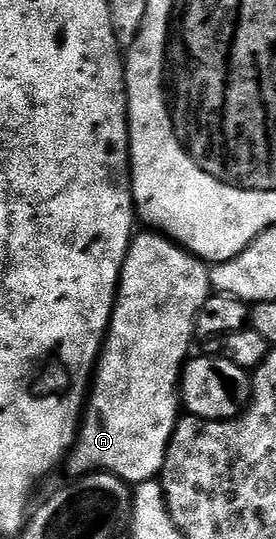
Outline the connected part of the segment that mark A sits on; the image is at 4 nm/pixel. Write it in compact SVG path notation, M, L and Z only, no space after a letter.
M139 231L132 236L119 273L119 292L115 295L111 325L103 338L79 431L69 453L75 475L102 471L120 477L122 481L138 483L150 482L162 474L167 444L181 417L181 370L192 352L195 316L201 311L201 303L205 303L212 293L208 266L176 245L170 237L154 231Z

